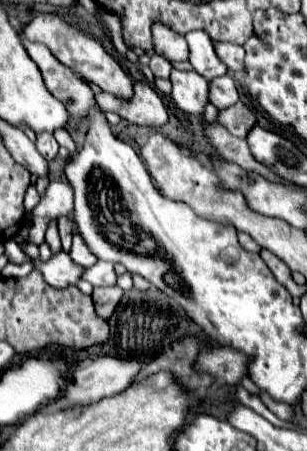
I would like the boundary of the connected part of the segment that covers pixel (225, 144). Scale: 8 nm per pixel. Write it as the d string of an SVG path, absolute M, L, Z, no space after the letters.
M207 124L205 128L205 134L209 136L211 144L217 148L217 152L229 160L229 162L235 162L239 164L243 170L249 170L249 172L255 172L259 176L263 176L265 180L271 180L273 184L291 184L287 180L283 180L281 176L273 174L269 168L263 168L263 164L255 162L251 152L247 150L247 142L243 138L235 138L231 136L225 128L219 128L219 124Z

